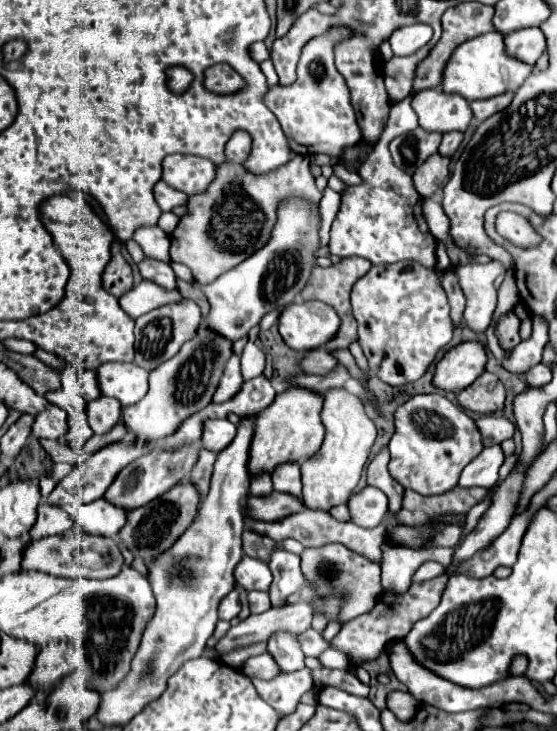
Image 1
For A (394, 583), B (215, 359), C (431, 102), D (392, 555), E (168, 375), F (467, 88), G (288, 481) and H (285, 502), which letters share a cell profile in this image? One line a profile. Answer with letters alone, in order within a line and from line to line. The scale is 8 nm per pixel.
A D
B E
C
F
G
H

